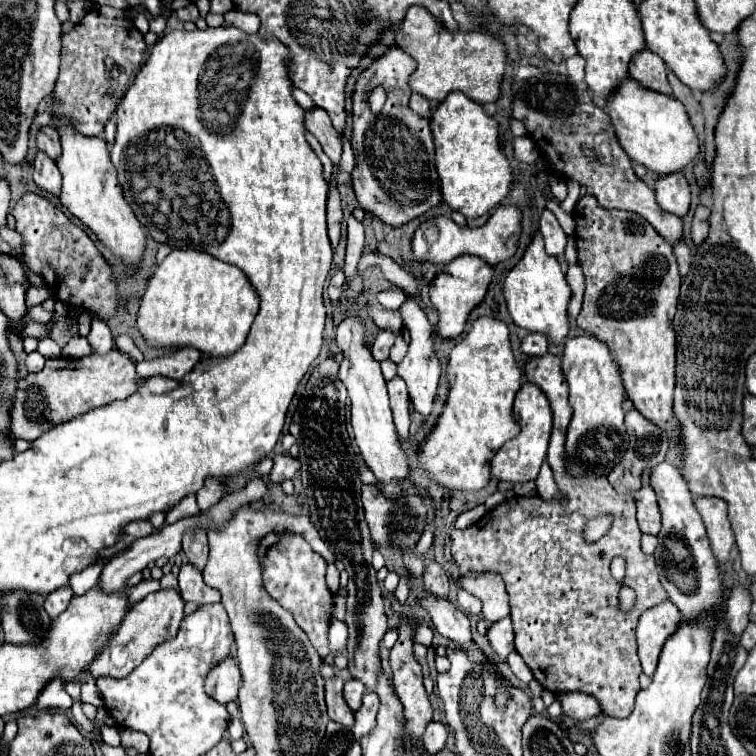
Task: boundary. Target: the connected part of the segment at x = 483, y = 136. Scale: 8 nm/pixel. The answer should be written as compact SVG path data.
M451 92L433 112L431 132L443 202L465 218L479 218L493 210L507 196L513 182L511 166L499 150L497 122L483 112L481 104L461 92Z

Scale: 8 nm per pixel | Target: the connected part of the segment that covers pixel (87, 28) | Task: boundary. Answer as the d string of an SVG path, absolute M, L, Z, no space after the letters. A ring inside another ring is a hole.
M95 4L71 32L63 34L61 70L53 90L61 102L57 112L71 118L81 134L99 136L113 118L123 92L143 66L145 52L147 44L131 20L129 8L117 10L113 6Z

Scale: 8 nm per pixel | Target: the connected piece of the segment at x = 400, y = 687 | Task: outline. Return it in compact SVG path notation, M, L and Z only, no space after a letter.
M397 622L395 626L399 638L395 642L395 646L391 648L389 652L389 664L391 664L391 672L393 672L393 686L395 686L395 692L405 708L405 718L407 718L407 742L411 740L417 740L421 744L421 736L423 736L423 730L425 726L431 722L431 702L429 702L429 696L425 692L425 686L423 686L423 670L421 670L421 664L415 660L415 654L413 654L413 634L415 634L415 628L409 624L409 622Z

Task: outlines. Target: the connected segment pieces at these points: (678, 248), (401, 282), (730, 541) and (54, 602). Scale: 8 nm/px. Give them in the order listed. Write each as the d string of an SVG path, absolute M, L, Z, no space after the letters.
M679 240L677 244L673 244L673 252L675 252L677 264L679 264L679 272L685 276L689 270L689 264L691 264L691 250L683 240Z
M382 253L364 254L358 264L358 272L361 274L366 267L379 266L384 276L395 285L401 287L409 296L418 294L417 282L414 277L399 266L393 259Z
M703 496L703 498L695 498L693 504L705 522L707 536L709 536L715 558L719 562L727 562L731 558L735 538L733 538L733 530L727 518L725 500L715 498L715 496Z
M57 588L53 590L47 598L45 598L45 612L51 616L51 618L57 618L71 602L73 598L73 590L71 588Z

